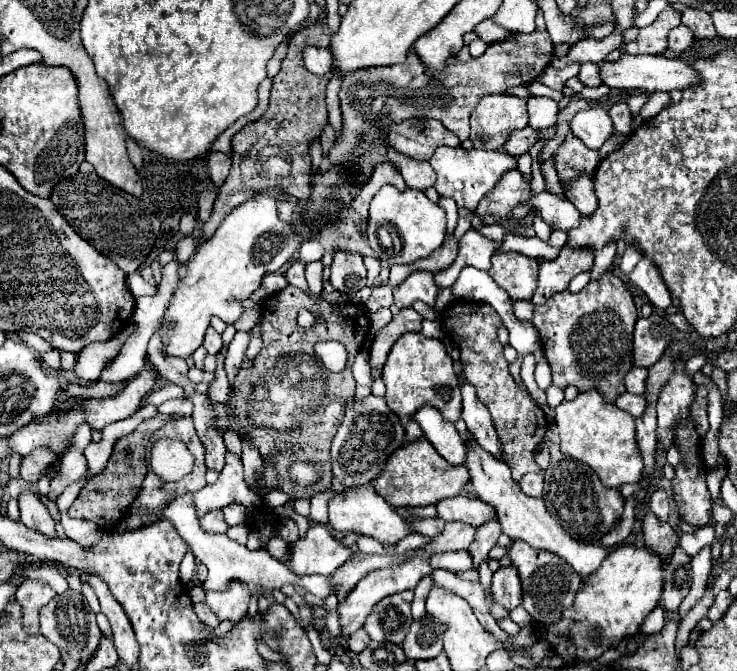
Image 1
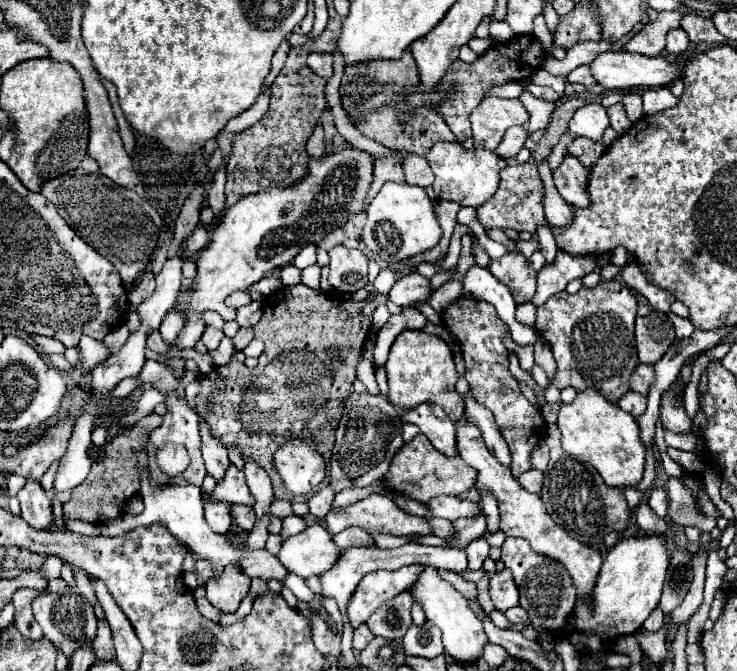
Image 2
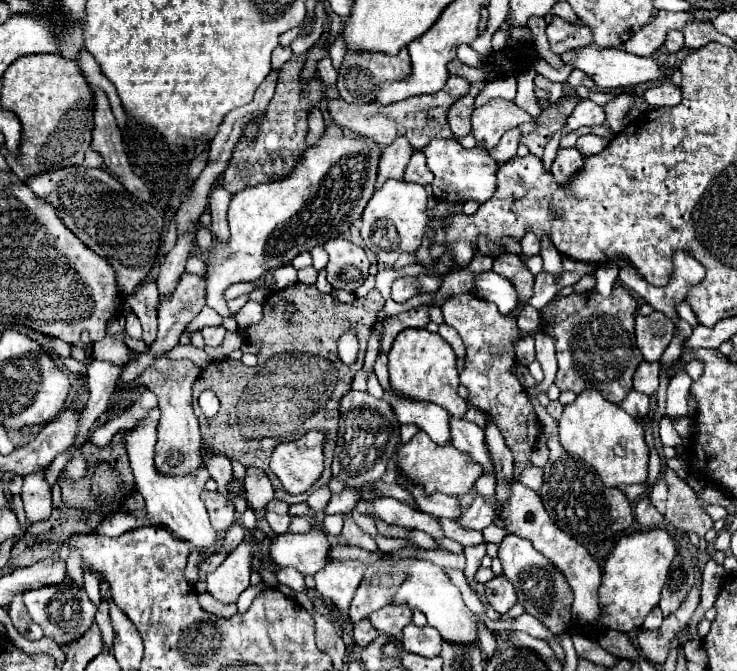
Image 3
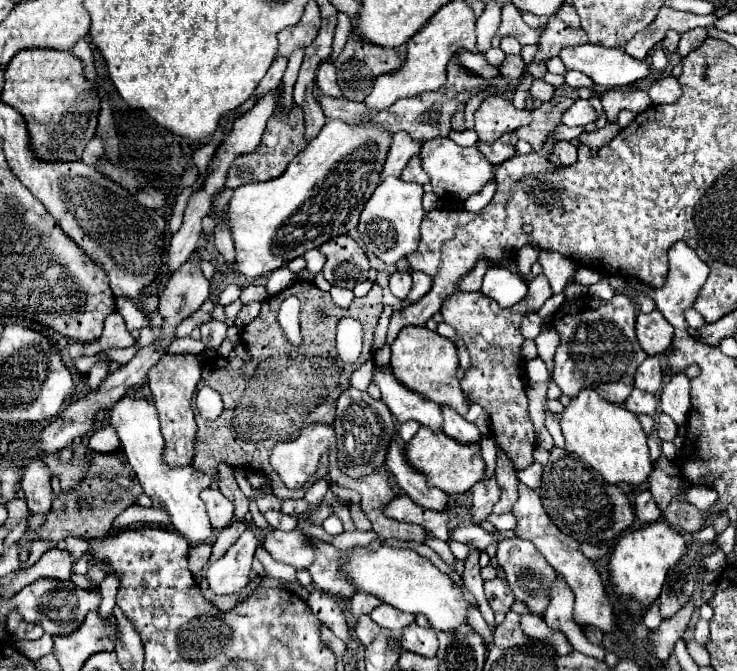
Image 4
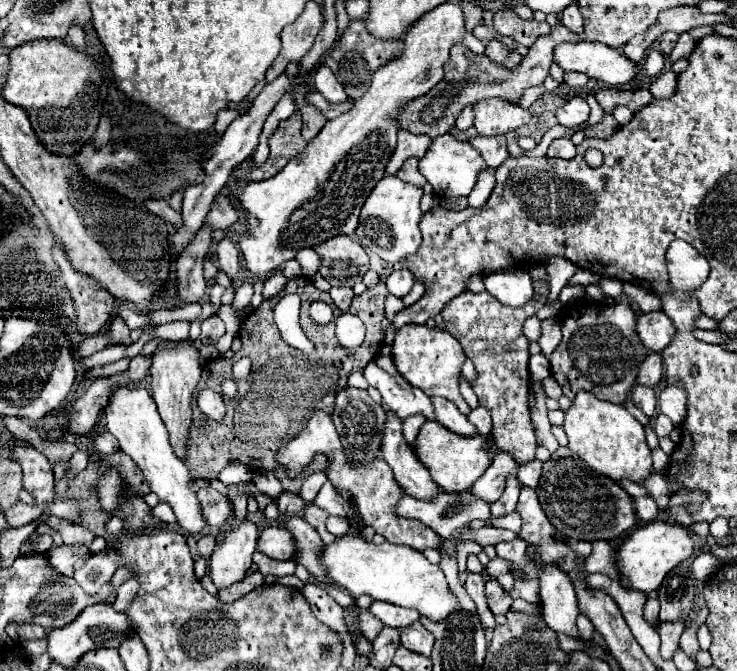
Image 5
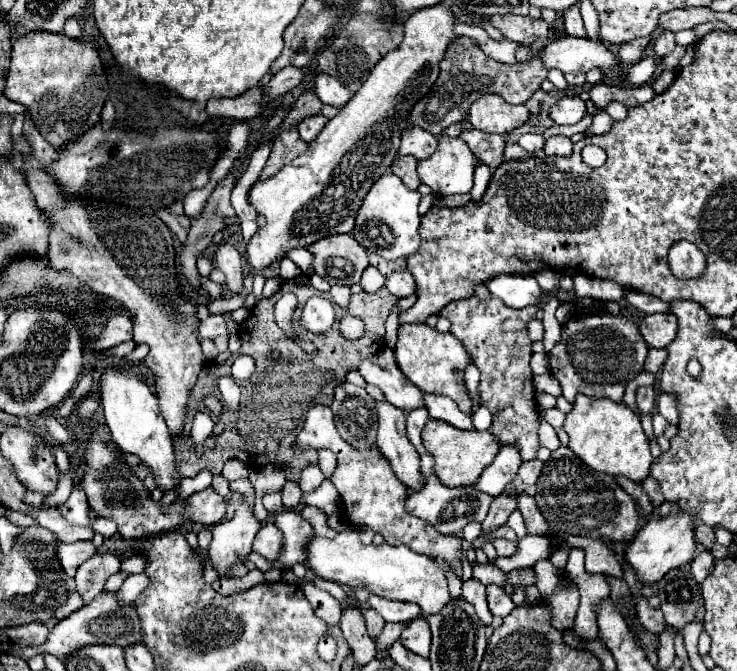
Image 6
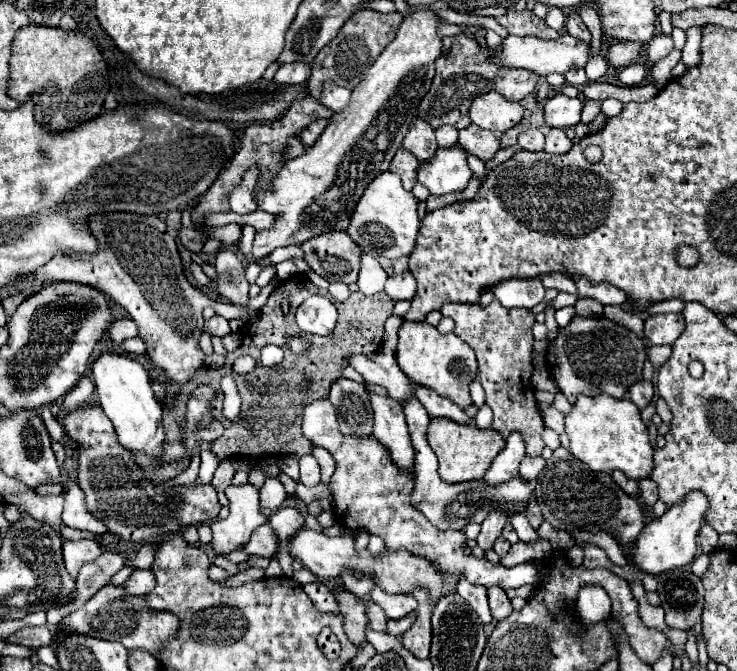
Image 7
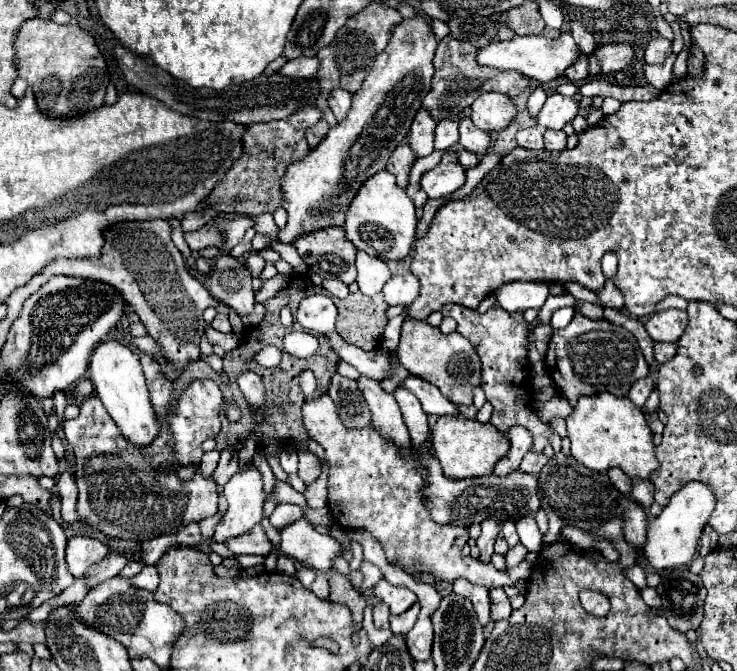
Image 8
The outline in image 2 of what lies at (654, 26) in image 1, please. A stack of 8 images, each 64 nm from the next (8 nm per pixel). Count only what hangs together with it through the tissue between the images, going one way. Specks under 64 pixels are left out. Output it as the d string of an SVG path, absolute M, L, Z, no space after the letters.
M660 12L654 22L644 24L644 28L624 44L626 52L636 52L642 56L658 56L666 46L666 32L680 28L682 12Z

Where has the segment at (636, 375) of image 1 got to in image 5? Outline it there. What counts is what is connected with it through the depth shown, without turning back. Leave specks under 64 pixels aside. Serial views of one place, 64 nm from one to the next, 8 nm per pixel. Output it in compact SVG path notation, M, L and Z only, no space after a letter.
M650 352L640 366L636 380L638 384L644 384L644 386L656 386L660 378L662 378L662 354Z

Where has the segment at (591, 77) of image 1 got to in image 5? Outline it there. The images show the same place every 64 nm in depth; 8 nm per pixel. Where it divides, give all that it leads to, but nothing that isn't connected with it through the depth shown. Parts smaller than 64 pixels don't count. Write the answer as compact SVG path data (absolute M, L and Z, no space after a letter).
M566 72L564 74L564 82L572 88L584 88L586 82L588 82L588 76L580 74L580 72Z

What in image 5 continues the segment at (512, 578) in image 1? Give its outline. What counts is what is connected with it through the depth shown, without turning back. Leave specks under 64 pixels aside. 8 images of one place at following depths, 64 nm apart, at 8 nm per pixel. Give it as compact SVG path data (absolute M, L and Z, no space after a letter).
M496 580L486 582L486 598L488 598L488 606L490 606L494 616L506 614L510 610L510 606L512 606L510 594L504 592L504 588Z

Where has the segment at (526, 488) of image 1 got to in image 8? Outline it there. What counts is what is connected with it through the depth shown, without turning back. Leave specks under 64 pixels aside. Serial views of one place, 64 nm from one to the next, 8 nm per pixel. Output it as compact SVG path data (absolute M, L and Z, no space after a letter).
M530 450L530 452L526 452L526 456L524 456L522 464L520 464L520 470L528 472L528 474L538 474L544 468L546 462L548 462L548 458L542 452L532 452Z

